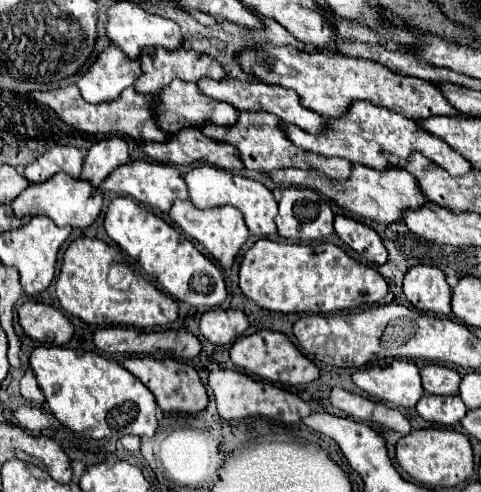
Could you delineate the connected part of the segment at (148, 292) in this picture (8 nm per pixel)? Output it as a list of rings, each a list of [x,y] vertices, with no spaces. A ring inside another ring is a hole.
[[[78,238],[70,242],[62,258],[60,276],[56,280],[56,298],[68,314],[80,318],[86,324],[98,324],[98,326],[154,328],[154,326],[166,326],[178,318],[178,304],[168,294],[160,292],[150,282],[146,282],[140,272],[132,270],[126,262],[120,260],[118,250],[96,238]]]

